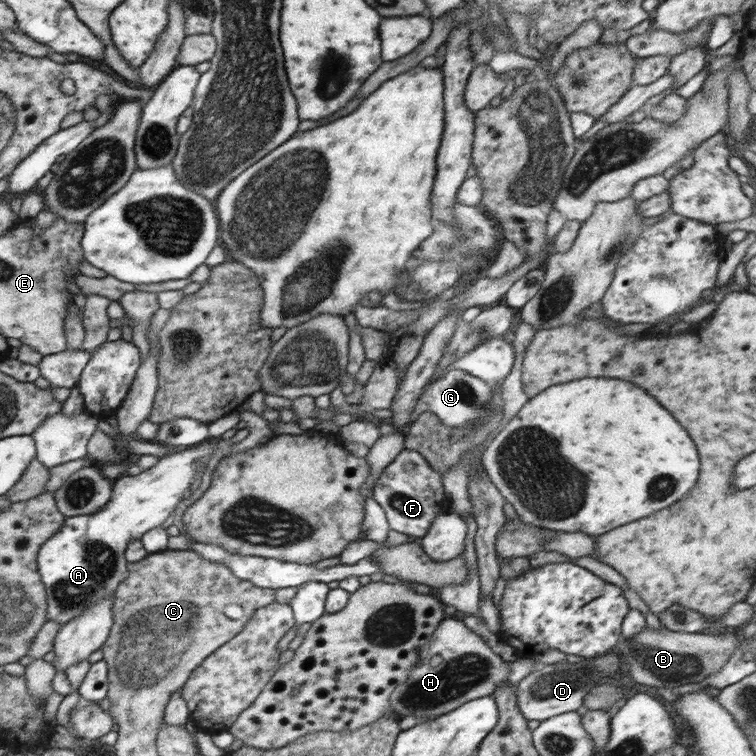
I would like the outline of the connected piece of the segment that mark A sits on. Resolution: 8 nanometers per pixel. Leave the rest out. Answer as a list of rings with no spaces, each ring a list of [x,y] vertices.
[[[204,441],[193,447],[175,449],[173,454],[161,458],[155,466],[137,476],[120,476],[114,483],[112,500],[98,512],[66,518],[61,530],[41,547],[38,554],[38,570],[48,594],[48,620],[55,620],[62,626],[81,616],[89,608],[97,606],[101,600],[116,596],[119,585],[130,576],[130,564],[126,558],[127,546],[133,542],[133,538],[141,540],[147,532],[160,527],[169,518],[179,505],[185,490],[189,490],[197,476],[197,461],[209,455],[212,448],[211,442]]]

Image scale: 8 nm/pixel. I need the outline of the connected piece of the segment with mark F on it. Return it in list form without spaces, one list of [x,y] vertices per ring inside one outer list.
[[[401,449],[401,453],[384,469],[373,486],[372,500],[383,510],[391,530],[409,538],[421,538],[435,516],[448,511],[444,499],[441,474],[433,471],[414,451]]]

